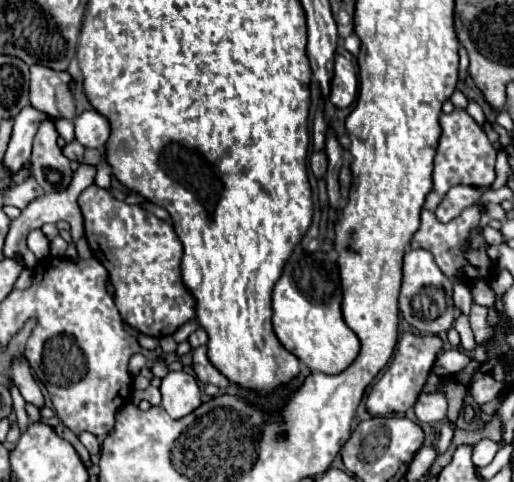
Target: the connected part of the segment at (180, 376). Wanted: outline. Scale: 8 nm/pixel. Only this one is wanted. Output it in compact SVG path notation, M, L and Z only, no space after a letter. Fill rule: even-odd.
M170 371L162 379L160 391L162 391L162 407L174 419L192 413L202 403L196 379L184 371Z

